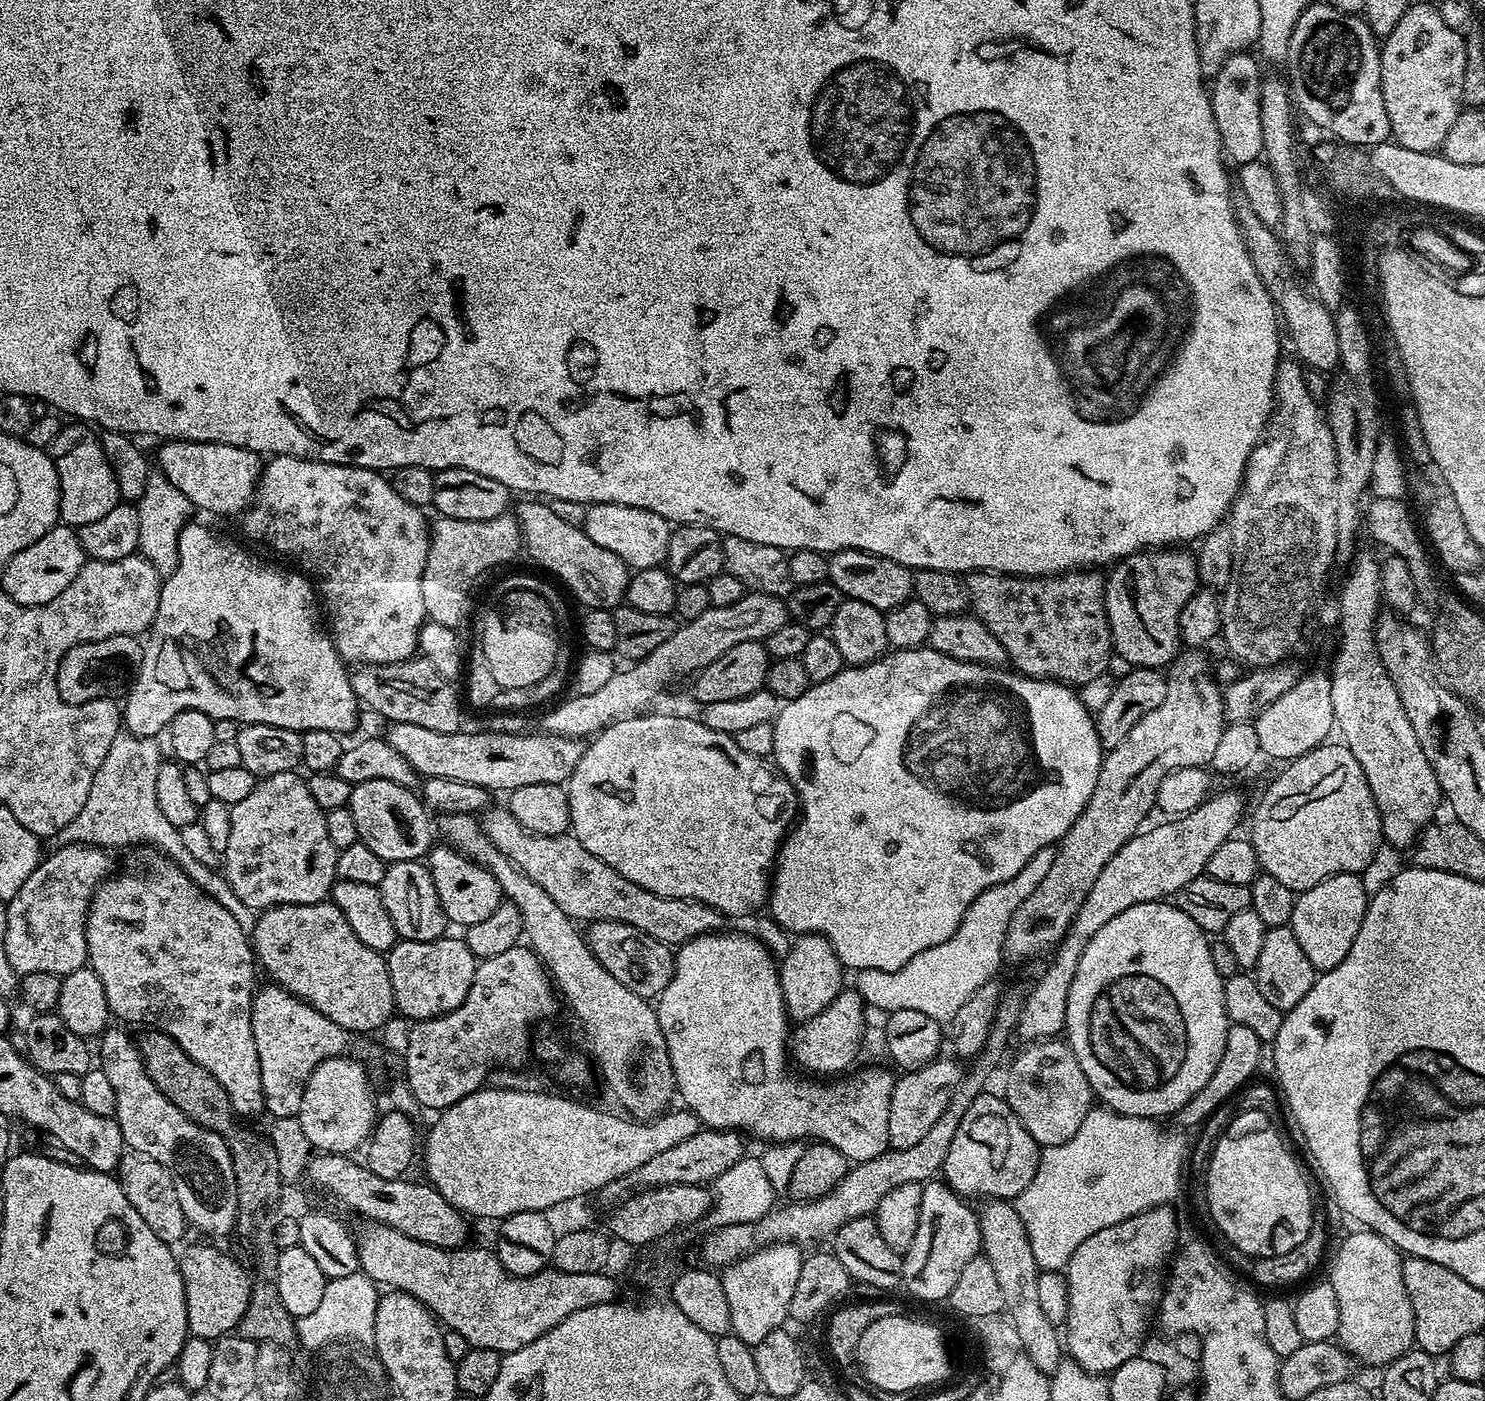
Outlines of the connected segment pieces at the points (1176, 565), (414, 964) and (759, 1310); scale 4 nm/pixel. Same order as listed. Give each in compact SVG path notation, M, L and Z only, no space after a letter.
M1176 546L1159 550L1145 550L1126 556L1107 573L1104 585L1104 601L1106 614L1112 631L1112 647L1115 655L1125 660L1125 665L1134 668L1163 669L1171 665L1182 648L1178 618L1182 614L1182 606L1198 591L1196 562L1191 551L1179 552Z
M445 934L438 940L430 942L414 942L413 940L397 939L393 948L386 953L390 986L394 990L395 1011L409 1016L409 1021L429 1020L438 1018L442 1014L450 1014L450 1010L458 1010L462 1002L466 1002L466 994L470 994L470 986L474 982L476 965L478 963L474 954L470 954L470 946L462 938L456 940L452 934Z
M791 1242L767 1244L752 1251L749 1256L734 1261L719 1273L722 1290L726 1290L726 1302L730 1306L731 1335L755 1346L774 1330L784 1328L790 1310L790 1297L798 1274L802 1274L805 1253Z

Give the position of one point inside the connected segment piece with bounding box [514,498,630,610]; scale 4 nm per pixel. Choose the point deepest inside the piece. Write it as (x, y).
(599, 579)

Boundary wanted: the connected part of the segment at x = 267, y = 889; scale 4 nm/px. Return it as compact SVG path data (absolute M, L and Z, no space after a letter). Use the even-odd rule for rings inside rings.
M299 771L283 772L257 779L248 797L231 805L230 842L226 842L226 850L222 853L222 875L230 882L230 890L251 908L263 910L287 904L323 904L331 897L332 886L338 879L338 850L326 831L325 812L318 802L314 802L307 779L300 775Z

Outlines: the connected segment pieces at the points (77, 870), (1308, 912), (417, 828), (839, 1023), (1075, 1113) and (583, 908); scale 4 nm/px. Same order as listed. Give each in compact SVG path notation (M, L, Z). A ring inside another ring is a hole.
M65 844L57 847L57 852L52 852L41 859L40 864L34 870L34 874L30 874L30 878L26 878L26 882L22 882L22 890L18 890L18 894L14 894L12 900L7 901L8 917L6 918L6 958L10 958L10 966L14 966L16 975L23 978L30 974L54 974L63 978L66 974L70 974L74 970L85 967L88 963L88 947L86 946L86 918L88 917L88 904L92 900L92 895L96 892L96 886L101 880L109 875L108 867L111 866L112 860L107 851L99 846L91 844Z
M1354 872L1334 874L1296 897L1290 927L1294 938L1298 938L1298 946L1302 946L1306 958L1310 958L1310 966L1314 966L1317 973L1334 970L1334 966L1350 954L1350 946L1354 946L1354 938L1358 938L1370 899L1370 892L1364 889L1360 879Z
M371 780L353 784L347 808L350 814L354 814L354 823L358 825L359 843L370 846L370 850L388 864L420 860L427 857L433 847L434 824L428 821L428 809L413 789L398 786L398 782Z
M845 990L814 1018L803 1021L790 1032L790 1056L805 1068L805 1073L816 1078L826 1078L831 1074L844 1074L856 1060L856 1051L864 1040L864 999L855 990Z
M1063 1039L1038 1040L1025 1048L1028 1049L1018 1053L1008 1068L1008 1105L1037 1144L1044 1148L1058 1146L1074 1138L1078 1126L1082 1126L1082 1118L1094 1106L1092 1087L1086 1074L1082 1074L1071 1046Z
M506 806L496 807L485 808L479 817L486 838L490 838L490 842L494 842L497 850L504 854L515 868L522 870L522 874L526 874L526 878L538 882L538 886L542 886L542 890L546 890L546 894L550 894L550 898L554 898L554 902L562 910L562 914L566 914L571 920L577 922L593 920L626 922L630 926L650 934L650 938L658 938L658 942L669 946L679 946L687 940L693 940L695 936L705 936L707 932L719 932L725 927L725 917L715 908L706 906L697 900L662 898L658 894L650 894L650 890L642 890L642 886L634 886L634 882L630 882L630 878L622 878L622 874L618 874L618 870L606 866L606 862L602 862L602 858L594 858L594 854L590 854L590 850L586 850L586 846L582 846L582 842L578 842L575 836L571 834L562 836L534 834L523 828Z

